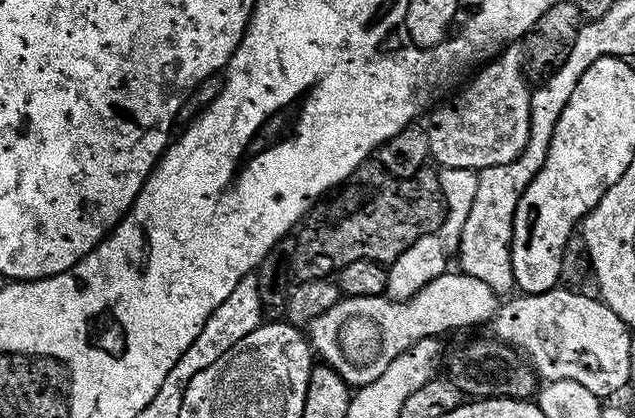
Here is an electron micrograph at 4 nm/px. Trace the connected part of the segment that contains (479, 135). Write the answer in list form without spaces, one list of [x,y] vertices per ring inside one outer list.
[[[506,47],[496,60],[484,65],[452,99],[432,113],[433,121],[427,124],[432,159],[438,160],[442,169],[474,170],[507,166],[519,159],[531,138],[534,89],[529,88],[529,83],[526,49]]]

